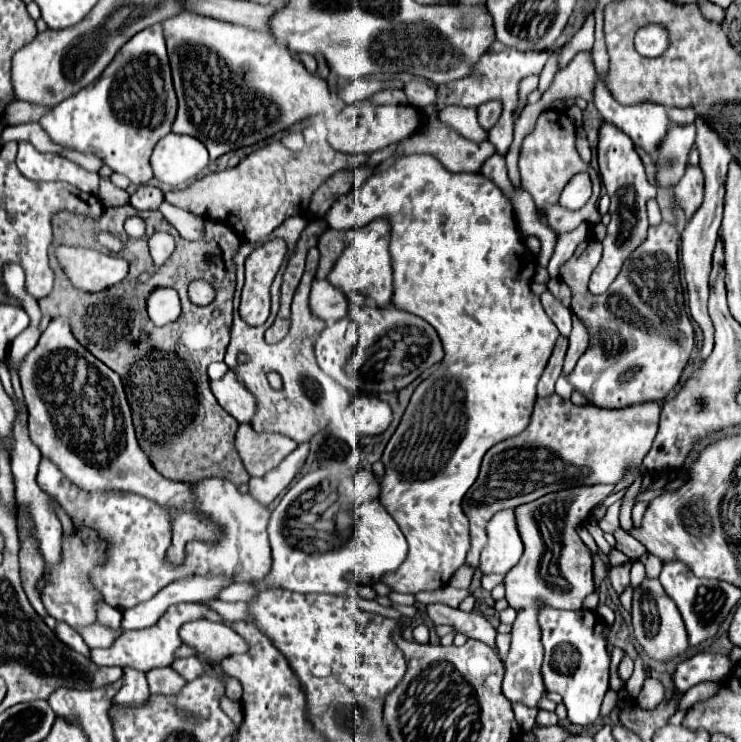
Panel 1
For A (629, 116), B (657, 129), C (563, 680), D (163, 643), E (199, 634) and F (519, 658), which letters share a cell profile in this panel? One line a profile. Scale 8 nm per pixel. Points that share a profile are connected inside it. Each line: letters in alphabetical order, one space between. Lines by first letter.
A B
C
D
E
F

